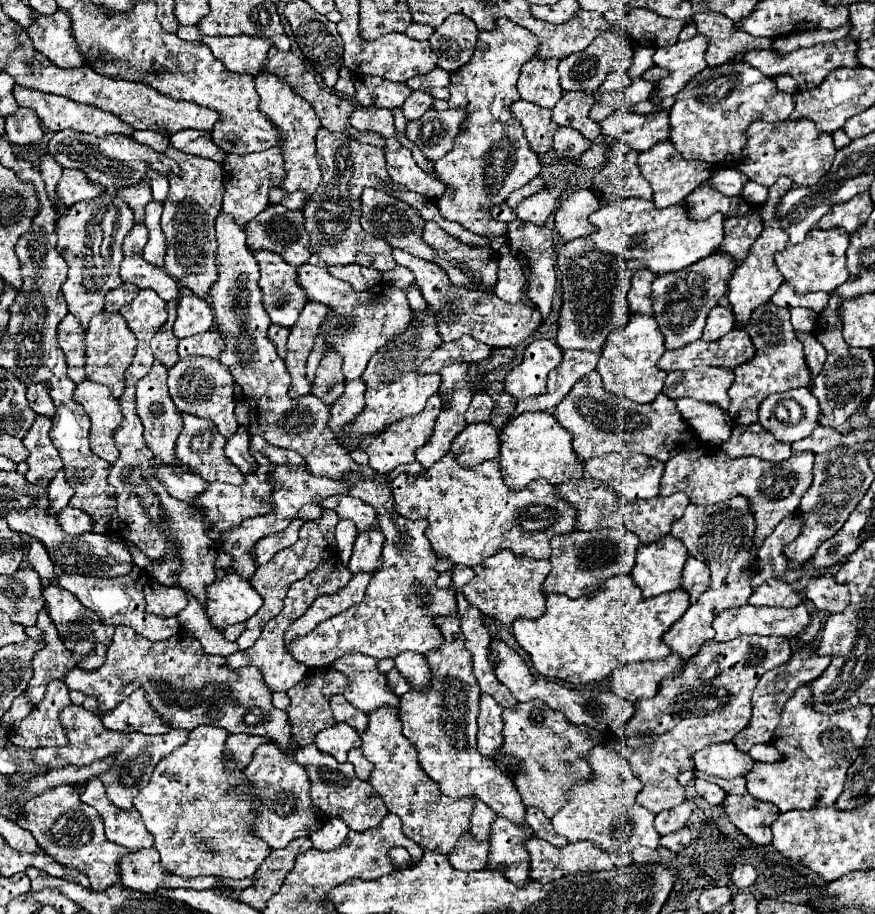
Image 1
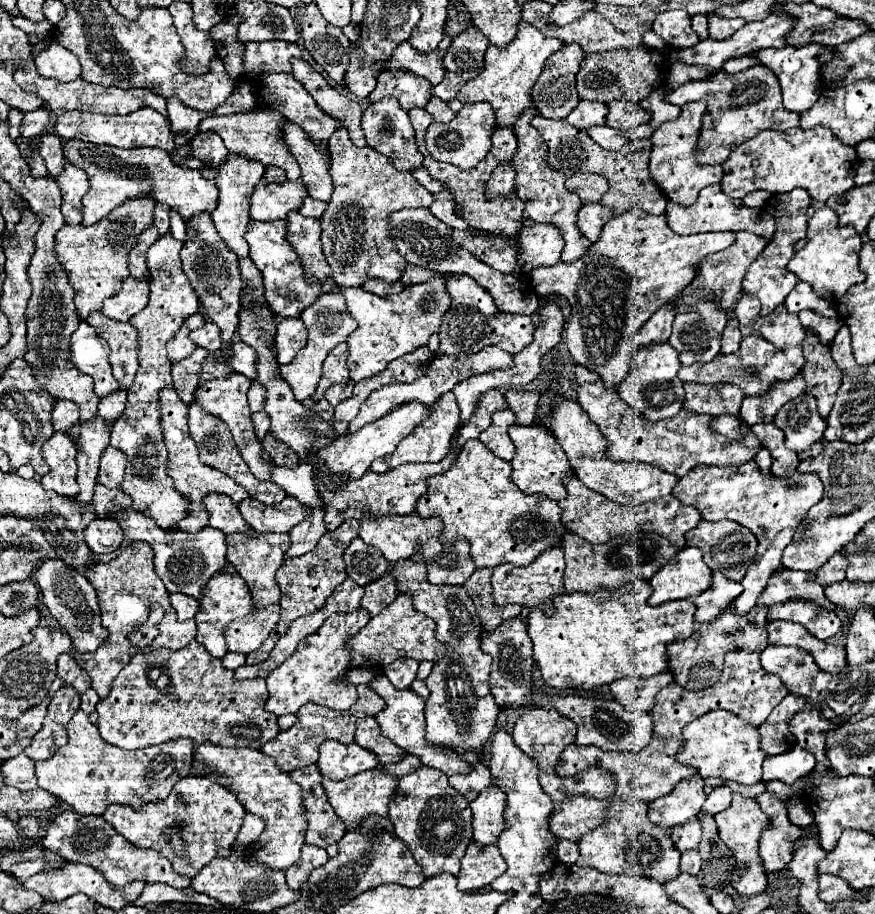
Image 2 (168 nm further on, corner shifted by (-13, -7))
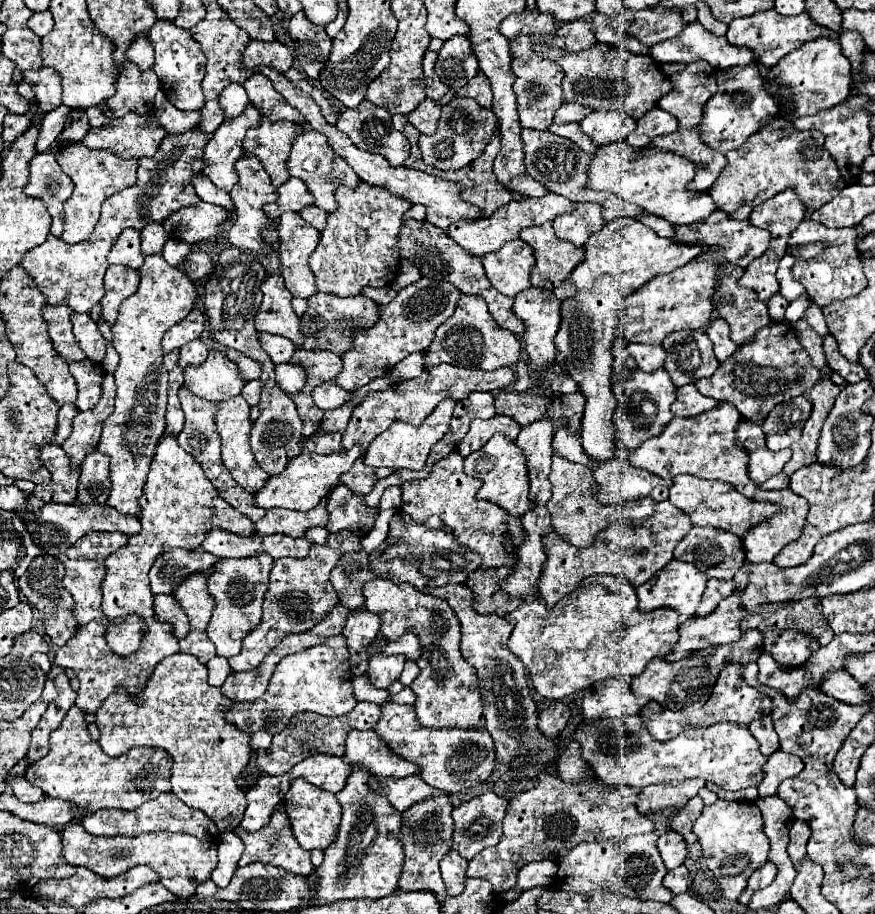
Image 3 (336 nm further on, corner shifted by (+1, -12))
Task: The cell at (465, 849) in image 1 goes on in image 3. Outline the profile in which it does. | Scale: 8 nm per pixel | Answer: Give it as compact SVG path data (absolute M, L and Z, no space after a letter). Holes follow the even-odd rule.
M450 850L440 860L440 870L442 870L442 878L444 878L444 884L446 884L448 896L462 894L464 884L468 880L466 868L468 868L468 860L464 860L462 856L458 856L458 852L454 852L454 850Z

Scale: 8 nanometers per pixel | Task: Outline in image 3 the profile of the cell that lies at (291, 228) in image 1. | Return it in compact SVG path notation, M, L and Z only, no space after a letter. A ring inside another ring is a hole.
M286 212L278 222L280 262L284 284L296 298L310 298L318 292L316 278L308 266L308 256L318 246L320 232L294 212Z

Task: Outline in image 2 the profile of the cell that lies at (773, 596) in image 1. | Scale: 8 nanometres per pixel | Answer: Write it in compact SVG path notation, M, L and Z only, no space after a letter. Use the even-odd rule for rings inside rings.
M780 603L776 607L770 607L768 619L800 623L810 635L820 641L834 637L842 627L842 621L834 611L824 611L824 607L812 607L812 603Z

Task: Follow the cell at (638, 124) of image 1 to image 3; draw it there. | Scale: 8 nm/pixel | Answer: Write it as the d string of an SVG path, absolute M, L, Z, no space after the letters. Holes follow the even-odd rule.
M552 124L548 130L554 132L554 134L558 134L558 136L570 138L572 142L576 142L576 144L578 144L584 152L588 152L588 154L594 154L594 152L596 152L594 142L590 140L590 136L586 136L586 134L580 130L580 124L560 124L560 126Z

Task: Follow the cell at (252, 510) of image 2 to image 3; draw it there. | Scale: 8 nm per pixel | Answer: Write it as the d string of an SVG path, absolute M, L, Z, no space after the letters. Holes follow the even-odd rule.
M322 500L310 512L270 508L270 510L266 510L266 514L260 522L254 522L254 536L268 536L268 534L278 532L278 534L286 534L292 538L300 538L304 534L304 530L308 530L312 526L324 526L326 522L328 522L326 500Z

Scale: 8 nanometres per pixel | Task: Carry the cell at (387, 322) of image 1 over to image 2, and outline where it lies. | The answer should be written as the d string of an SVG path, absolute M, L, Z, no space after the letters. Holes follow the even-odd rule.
M434 275L426 283L410 285L400 295L378 297L374 293L364 291L362 287L336 287L334 291L342 291L346 295L348 311L358 321L358 331L354 331L346 343L350 347L348 355L348 369L352 381L362 381L368 377L378 375L386 369L386 365L406 353L428 343L432 333L438 333L442 315L448 311L452 299L446 289L446 279Z

